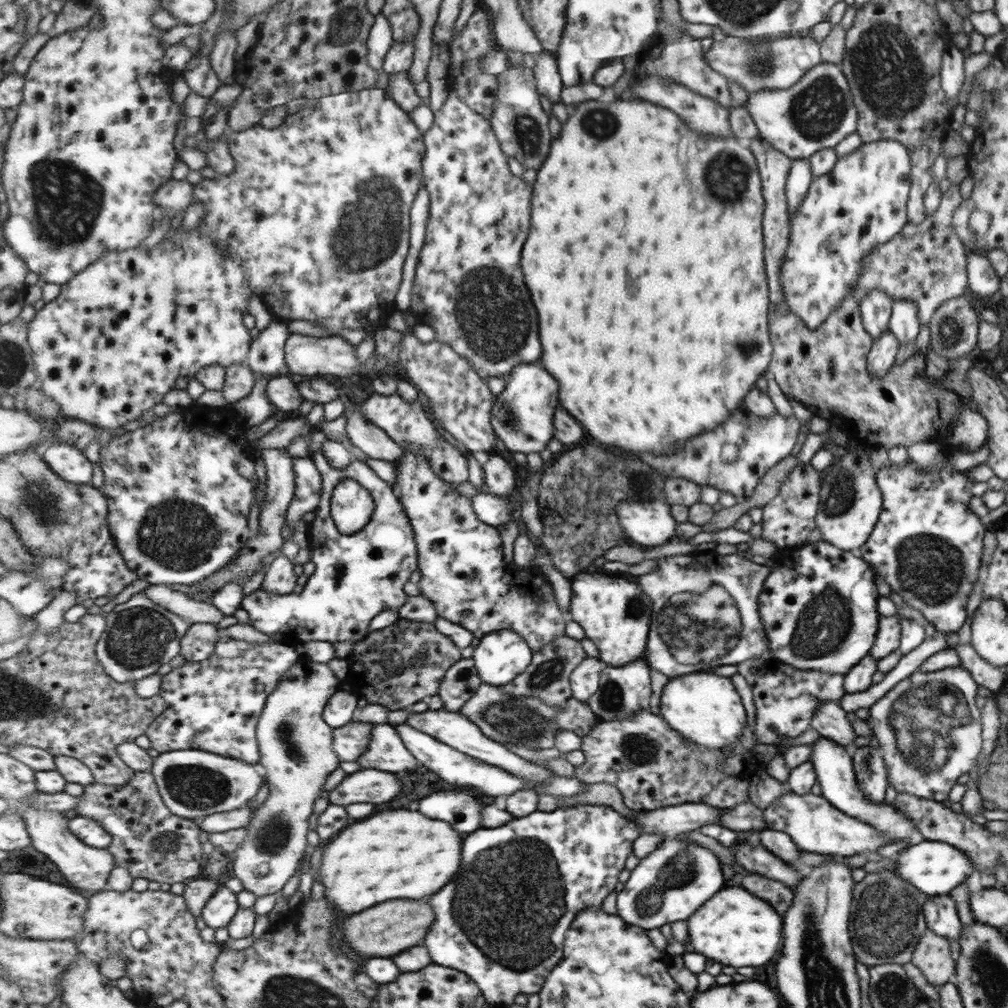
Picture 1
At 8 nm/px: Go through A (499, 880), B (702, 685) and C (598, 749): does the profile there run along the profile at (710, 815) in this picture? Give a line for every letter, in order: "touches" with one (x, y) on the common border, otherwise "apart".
A: touches (636, 825)
B: apart
C: touches (684, 802)

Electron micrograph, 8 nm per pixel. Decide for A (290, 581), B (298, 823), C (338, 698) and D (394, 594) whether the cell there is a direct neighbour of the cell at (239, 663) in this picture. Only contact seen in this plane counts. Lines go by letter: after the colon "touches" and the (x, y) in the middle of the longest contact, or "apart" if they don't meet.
A: apart
B: touches (265, 706)
C: apart
D: touches (283, 643)

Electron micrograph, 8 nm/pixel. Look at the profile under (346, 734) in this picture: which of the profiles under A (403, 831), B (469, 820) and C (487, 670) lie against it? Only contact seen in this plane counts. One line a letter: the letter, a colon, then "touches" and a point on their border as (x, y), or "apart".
A: apart
B: apart
C: apart

